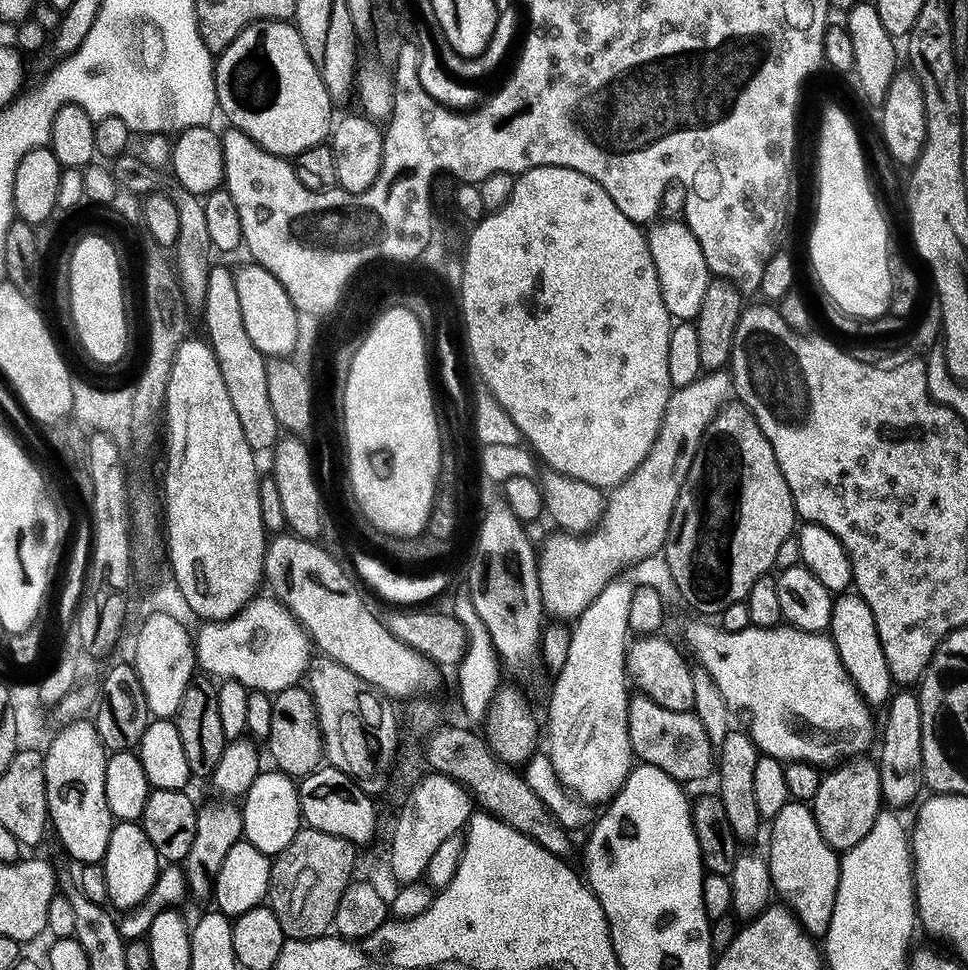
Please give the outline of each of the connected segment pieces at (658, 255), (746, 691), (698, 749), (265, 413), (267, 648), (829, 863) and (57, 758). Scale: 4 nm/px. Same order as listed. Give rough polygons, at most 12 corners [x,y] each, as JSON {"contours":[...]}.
{"contours":[[[683,221],[653,223],[648,249],[667,310],[693,321],[712,279]],[[791,626],[684,640],[763,755],[832,766],[873,709],[831,635]],[[636,694],[628,702],[633,757],[681,782],[714,768],[695,712]],[[231,267],[210,270],[206,339],[253,452],[282,429]],[[279,600],[201,623],[209,677],[275,694],[305,679],[314,648]],[[807,803],[770,821],[775,895],[827,936],[840,856]],[[91,719],[44,752],[50,828],[81,865],[114,827]]]}

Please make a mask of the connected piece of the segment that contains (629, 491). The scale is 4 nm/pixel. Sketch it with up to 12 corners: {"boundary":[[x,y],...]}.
{"boundary":[[727,371],[673,391],[650,454],[590,532],[538,552],[545,613],[572,622],[663,549]]}

